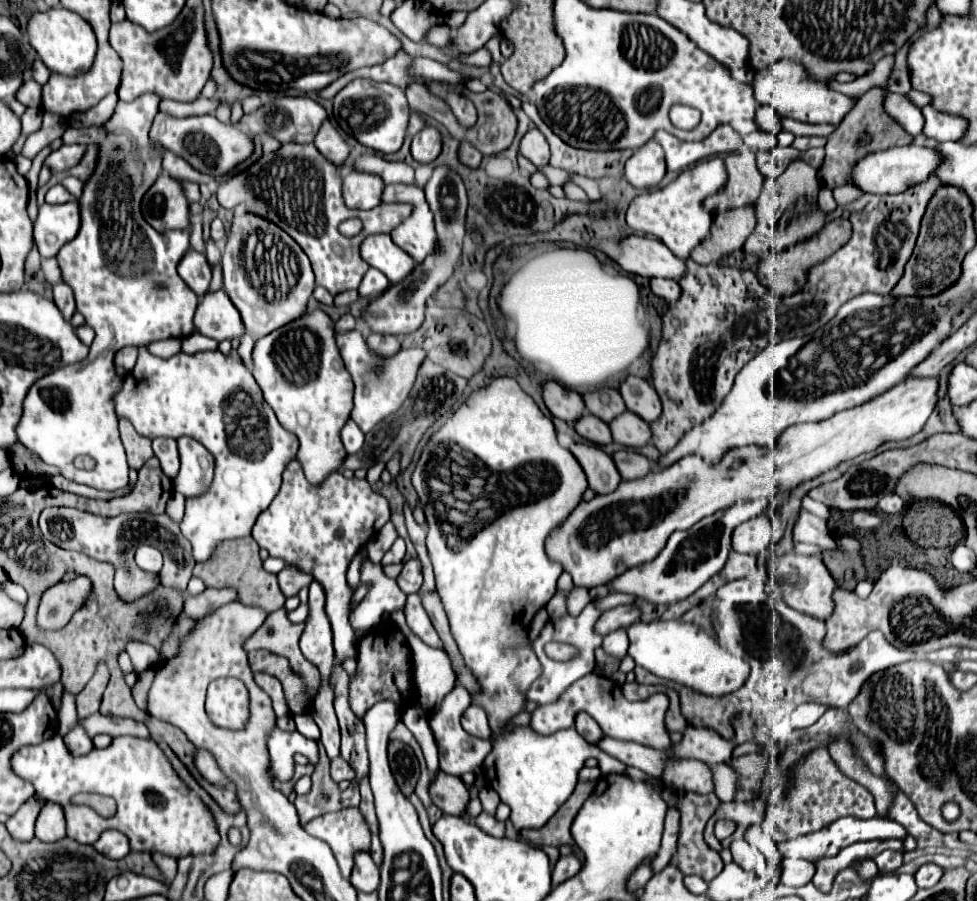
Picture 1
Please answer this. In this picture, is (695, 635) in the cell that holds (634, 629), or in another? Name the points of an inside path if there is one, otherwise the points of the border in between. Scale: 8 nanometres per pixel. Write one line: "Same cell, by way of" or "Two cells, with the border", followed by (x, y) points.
Same cell, by way of (664, 636)

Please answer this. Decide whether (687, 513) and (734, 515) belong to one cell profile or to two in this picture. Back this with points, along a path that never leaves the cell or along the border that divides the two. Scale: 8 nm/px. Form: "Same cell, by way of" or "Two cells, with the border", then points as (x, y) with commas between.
Two cells, with the border (665, 546), (673, 532), (688, 530), (707, 516), (723, 508), (728, 508), (730, 505), (735, 504), (735, 502), (758, 498)

